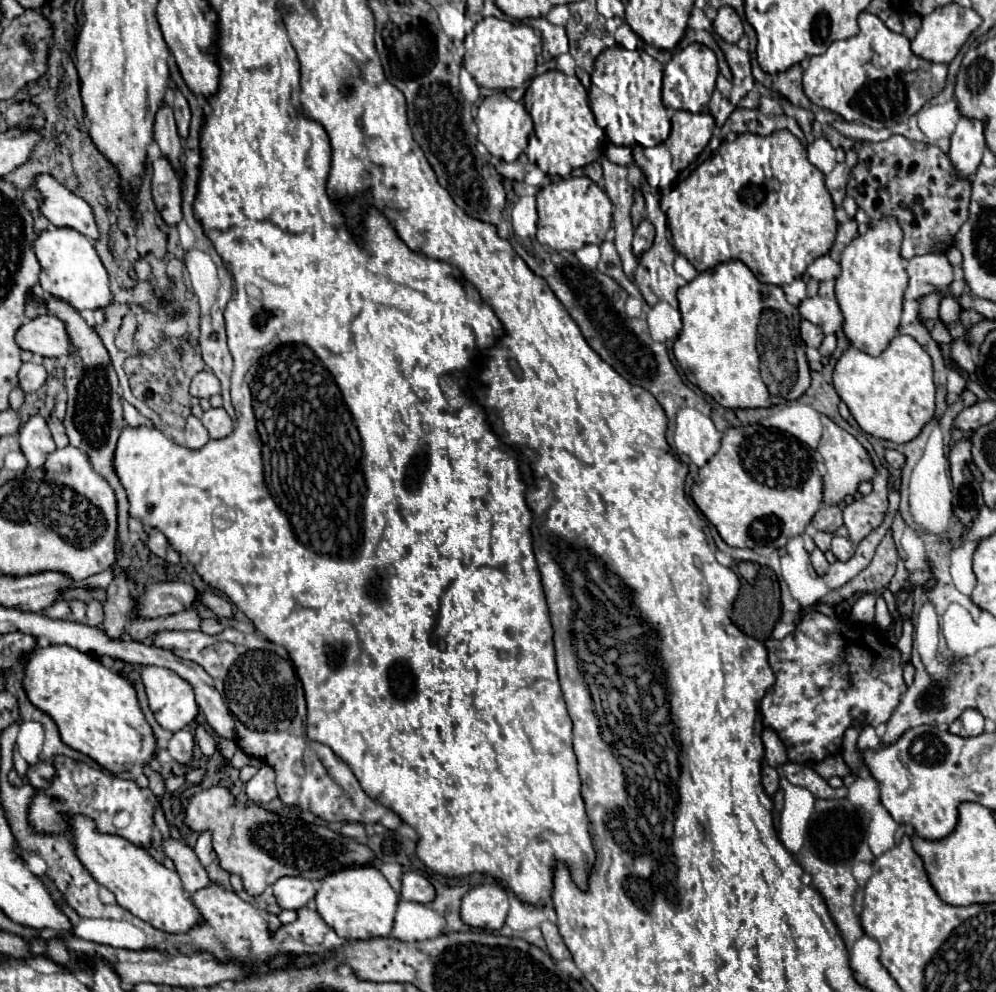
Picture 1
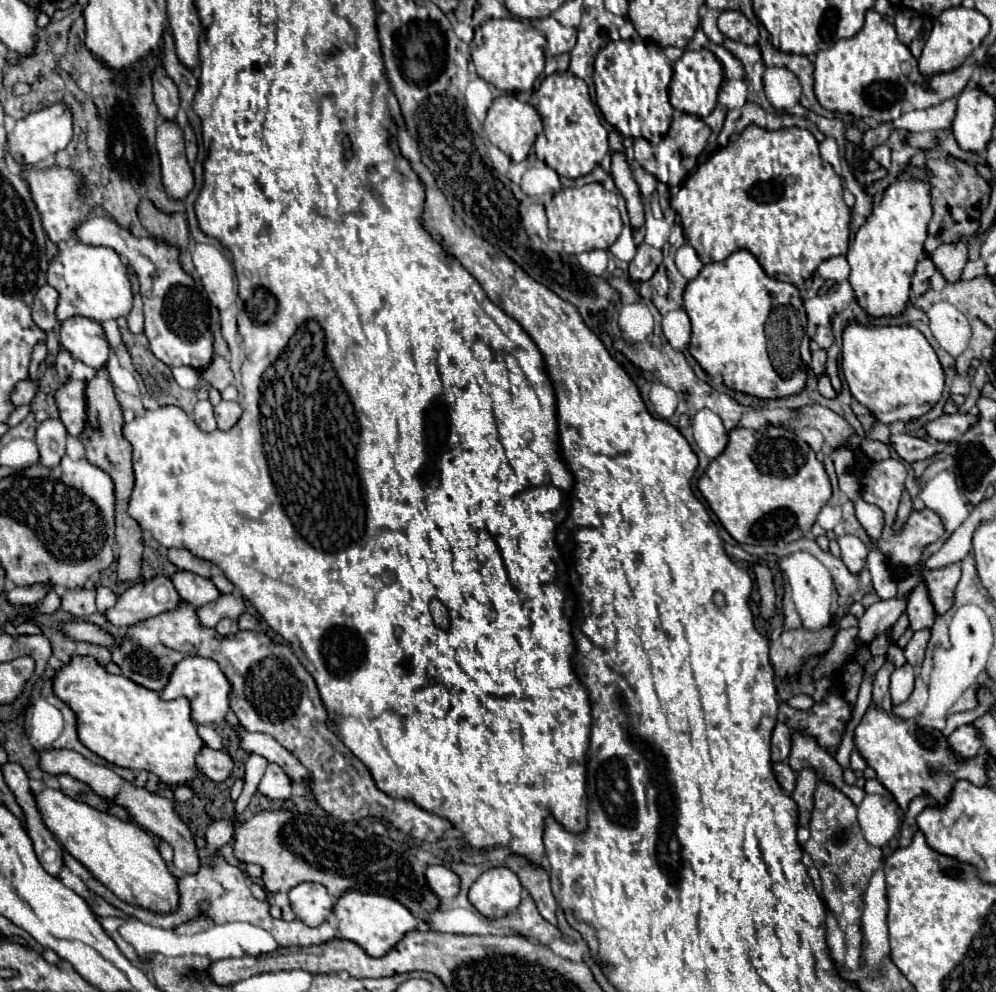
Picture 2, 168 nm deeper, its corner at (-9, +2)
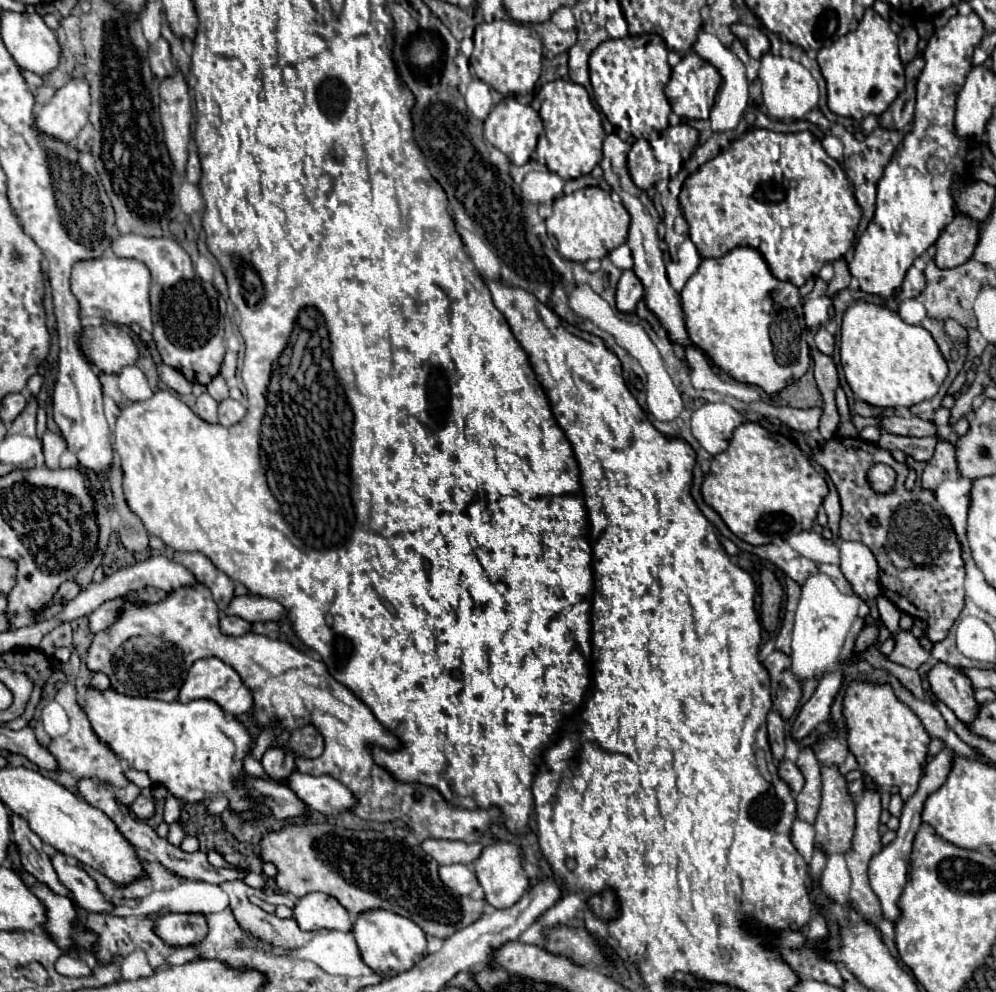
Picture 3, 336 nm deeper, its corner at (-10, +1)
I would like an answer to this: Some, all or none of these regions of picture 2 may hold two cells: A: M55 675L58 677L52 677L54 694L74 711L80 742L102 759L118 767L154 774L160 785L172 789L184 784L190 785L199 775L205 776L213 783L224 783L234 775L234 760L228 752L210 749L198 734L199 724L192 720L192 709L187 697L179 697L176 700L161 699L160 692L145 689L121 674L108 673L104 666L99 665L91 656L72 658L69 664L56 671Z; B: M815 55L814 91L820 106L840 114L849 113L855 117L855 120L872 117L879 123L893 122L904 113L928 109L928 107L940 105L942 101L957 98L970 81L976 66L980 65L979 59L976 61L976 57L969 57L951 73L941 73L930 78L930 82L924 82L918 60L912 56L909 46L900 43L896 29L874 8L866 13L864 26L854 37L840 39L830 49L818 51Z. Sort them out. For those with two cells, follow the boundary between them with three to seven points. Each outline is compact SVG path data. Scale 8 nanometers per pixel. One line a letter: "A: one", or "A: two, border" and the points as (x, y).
A: two, border (206, 745), (196, 757), (196, 763), (201, 774)
B: one

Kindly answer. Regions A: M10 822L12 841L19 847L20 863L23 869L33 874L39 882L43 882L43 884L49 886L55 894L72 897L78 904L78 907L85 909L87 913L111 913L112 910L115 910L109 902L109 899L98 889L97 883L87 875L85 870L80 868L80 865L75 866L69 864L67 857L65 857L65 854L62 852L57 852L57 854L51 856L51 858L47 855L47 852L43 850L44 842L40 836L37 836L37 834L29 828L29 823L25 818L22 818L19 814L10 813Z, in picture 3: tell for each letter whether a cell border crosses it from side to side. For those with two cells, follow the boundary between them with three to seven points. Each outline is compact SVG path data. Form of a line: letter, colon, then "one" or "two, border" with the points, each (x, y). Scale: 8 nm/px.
A: two, border (50, 858), (50, 864), (58, 880), (69, 890), (72, 896)

